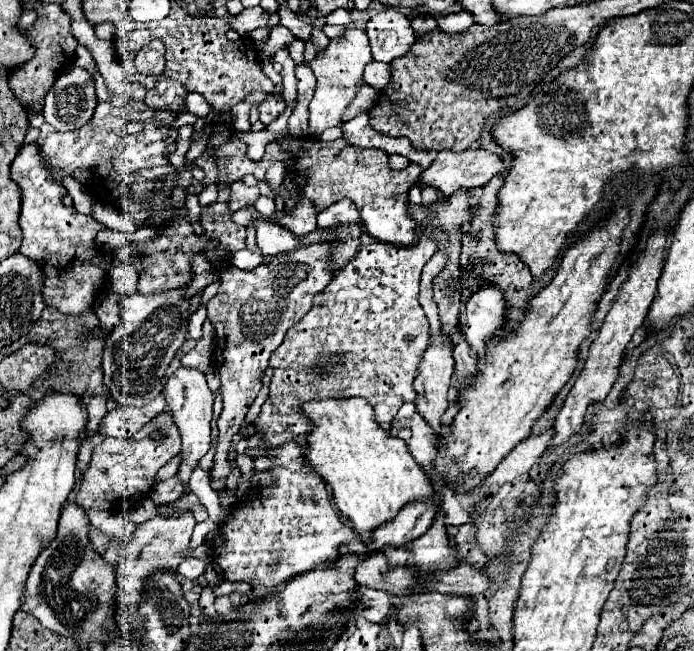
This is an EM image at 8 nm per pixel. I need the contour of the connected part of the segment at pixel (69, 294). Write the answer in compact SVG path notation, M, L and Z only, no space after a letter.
M27 144L21 148L11 164L11 180L21 188L19 226L23 230L23 244L19 252L43 268L43 296L47 306L57 306L57 310L69 314L85 312L85 308L93 304L95 290L105 280L105 272L89 262L97 254L97 248L93 246L95 234L105 226L95 222L93 216L85 216L75 208L63 206L61 200L67 190L51 178L37 144Z

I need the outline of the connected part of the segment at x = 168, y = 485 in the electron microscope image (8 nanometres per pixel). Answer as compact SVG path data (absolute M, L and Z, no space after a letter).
M175 476L175 478L167 480L167 482L157 482L149 498L151 498L155 504L171 504L171 502L179 500L183 492L185 492L185 486L183 486L183 482L177 480L177 476Z

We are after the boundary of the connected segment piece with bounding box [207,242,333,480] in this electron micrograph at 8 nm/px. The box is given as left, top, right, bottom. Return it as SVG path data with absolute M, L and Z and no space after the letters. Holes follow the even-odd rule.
M315 243L299 252L281 258L265 258L271 264L261 264L255 270L239 270L229 266L221 272L219 292L207 304L207 318L215 328L215 366L221 376L223 412L217 418L217 454L211 470L213 480L229 476L227 452L231 438L245 422L245 414L261 390L261 380L269 366L269 356L283 342L287 330L297 324L313 306L313 298L333 278L329 270L331 244ZM305 251L305 252L304 252ZM307 252L307 253L306 253Z

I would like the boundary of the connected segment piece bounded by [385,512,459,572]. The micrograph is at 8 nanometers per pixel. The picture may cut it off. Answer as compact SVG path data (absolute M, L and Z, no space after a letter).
M443 512L437 514L429 532L417 540L413 540L405 548L387 548L385 556L389 564L405 564L413 568L421 568L421 572L441 572L441 568L453 568L459 564L457 548L451 544Z

